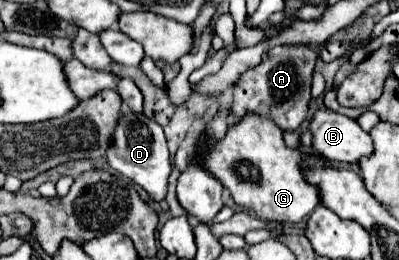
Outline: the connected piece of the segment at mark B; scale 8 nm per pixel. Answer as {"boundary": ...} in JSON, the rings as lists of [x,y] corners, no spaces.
{"boundary":[[[315,110],[309,122],[309,132],[313,134],[313,150],[333,162],[357,162],[361,156],[369,156],[373,152],[371,136],[361,130],[357,120],[333,110]]]}

